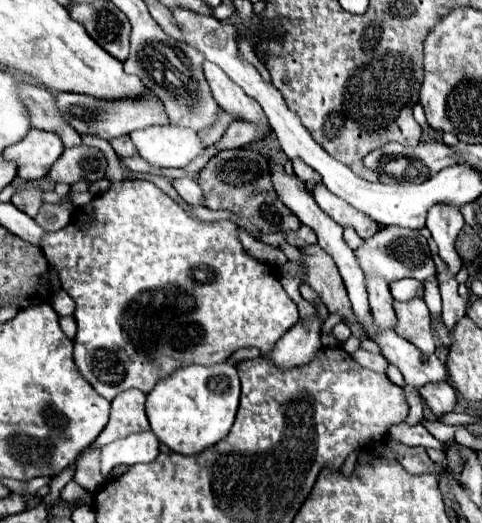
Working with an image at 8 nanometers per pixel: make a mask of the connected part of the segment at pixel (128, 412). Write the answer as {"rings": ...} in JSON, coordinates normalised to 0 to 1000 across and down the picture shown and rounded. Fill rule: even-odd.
{"rings":[[[261,746],[241,753],[241,761],[232,765],[228,807],[207,826],[207,834],[191,845],[187,857],[207,857],[266,830],[311,822],[311,811],[299,788],[299,765],[303,765],[303,753],[290,746]]]}

